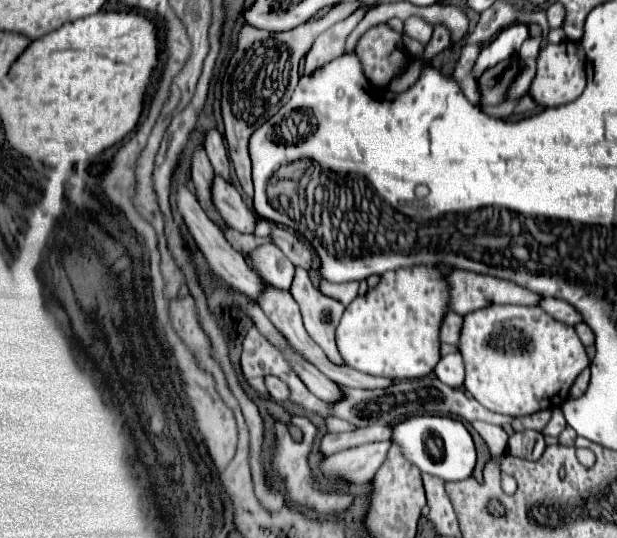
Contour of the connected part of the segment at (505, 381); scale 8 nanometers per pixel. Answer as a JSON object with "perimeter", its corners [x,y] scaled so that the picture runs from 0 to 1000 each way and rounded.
{"perimeter":[[[794,567],[759,582],[742,649],[755,675],[752,723],[788,760],[827,775],[908,757],[930,704],[956,678],[930,608],[901,597],[878,571]]]}

